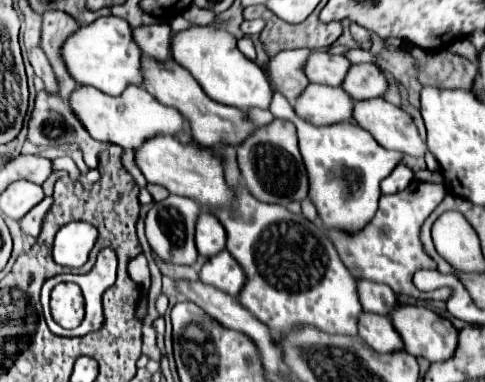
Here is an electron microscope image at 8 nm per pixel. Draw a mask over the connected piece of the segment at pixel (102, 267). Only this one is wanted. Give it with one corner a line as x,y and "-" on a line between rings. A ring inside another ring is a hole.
106,247
106,249
102,249
98,253
98,261
92,267
92,271
88,271
84,275
56,275
56,277
50,277
44,283
44,289
42,289
44,319
46,319
46,323
48,323
48,327
50,327
50,331
54,335
78,337
78,335
86,335
90,331
100,329
100,325
102,325
102,293
108,287
114,285
114,281
116,281
116,267
118,267
118,257
116,257
114,249
-
60,281
72,281
76,285
82,285
82,293
84,293
84,299
86,299
86,319
80,323
80,327
76,327
76,331
64,331
52,319
52,313
50,313
50,305
48,305
50,303
50,291

